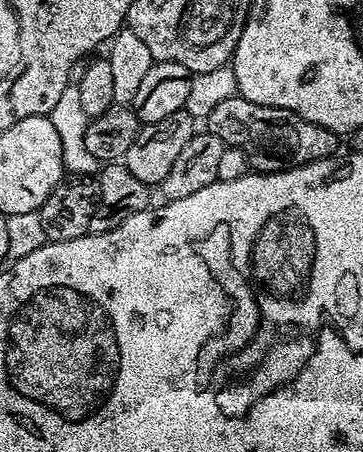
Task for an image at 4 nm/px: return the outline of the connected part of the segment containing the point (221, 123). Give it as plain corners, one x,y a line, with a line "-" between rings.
240,96
218,104
215,112
209,114
207,125
212,133
225,141
226,146
242,150
250,167
259,174
290,170
308,162
334,157
338,153
339,135
333,130
311,124
311,120
303,120
303,116
287,108
255,104

